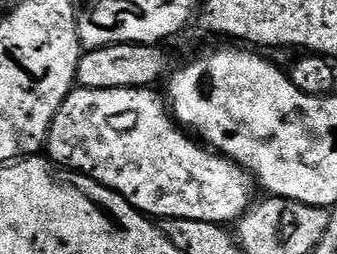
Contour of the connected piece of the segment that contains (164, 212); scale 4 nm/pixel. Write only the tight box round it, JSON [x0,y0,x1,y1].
[45,87,256,226]

